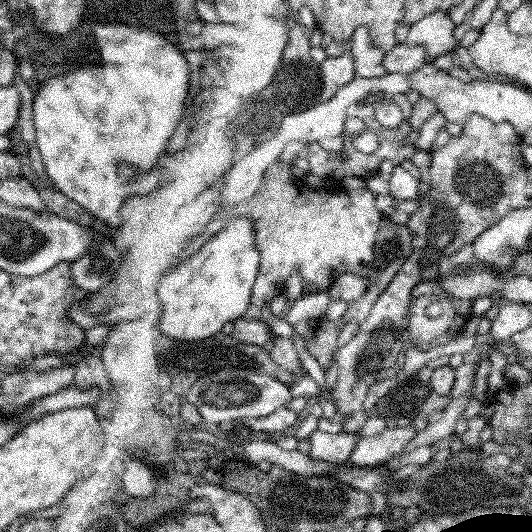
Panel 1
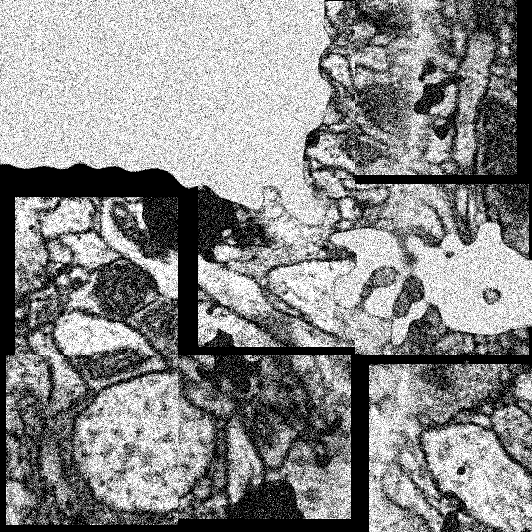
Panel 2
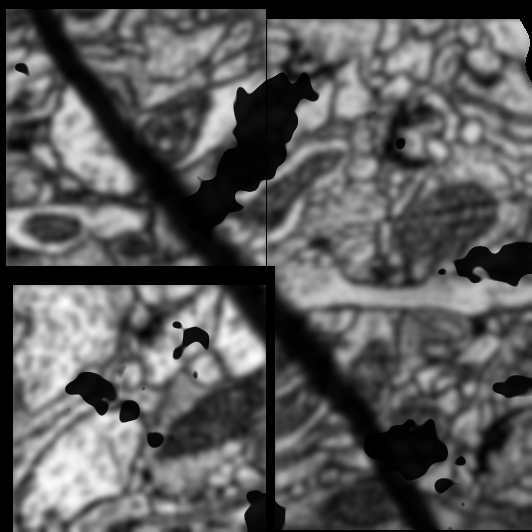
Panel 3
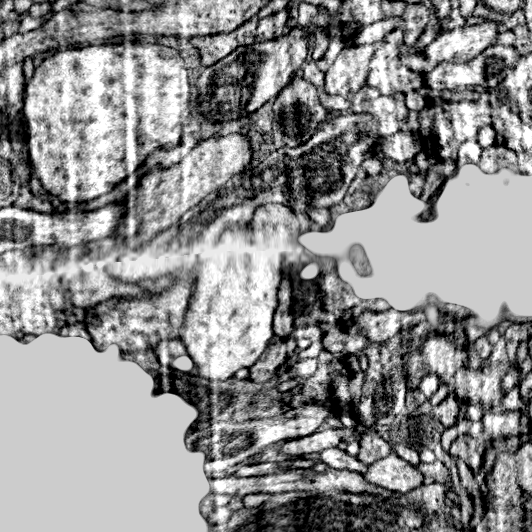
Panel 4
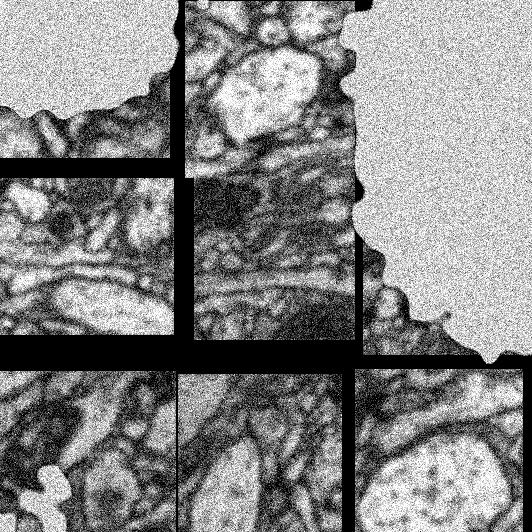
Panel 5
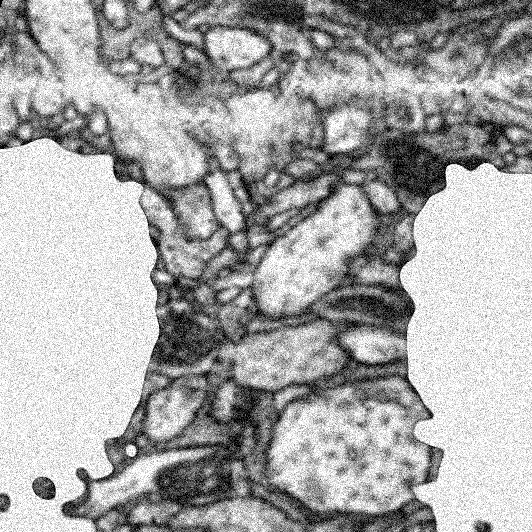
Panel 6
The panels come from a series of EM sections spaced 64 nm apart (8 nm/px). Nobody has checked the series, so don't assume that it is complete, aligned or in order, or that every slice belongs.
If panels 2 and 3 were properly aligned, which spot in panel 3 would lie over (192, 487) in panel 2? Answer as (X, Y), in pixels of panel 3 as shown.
(61, 168)

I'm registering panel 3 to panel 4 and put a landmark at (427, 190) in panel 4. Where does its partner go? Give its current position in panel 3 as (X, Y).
(401, 201)

